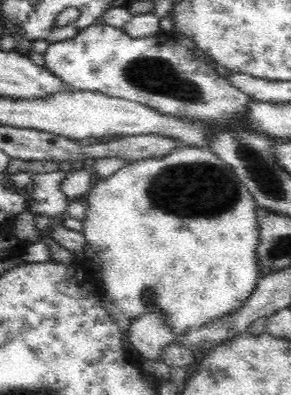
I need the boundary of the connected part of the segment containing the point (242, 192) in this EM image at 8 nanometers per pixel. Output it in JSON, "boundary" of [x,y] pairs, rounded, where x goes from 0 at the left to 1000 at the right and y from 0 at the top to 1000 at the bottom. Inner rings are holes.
{"boundary":[[[636,372],[619,385],[591,385],[557,400],[505,400],[478,408],[443,408],[436,420],[412,425],[378,451],[330,453],[320,473],[285,501],[299,519],[285,559],[285,595],[299,620],[323,630],[323,638],[347,658],[344,699],[357,724],[357,752],[371,754],[392,775],[402,775],[440,800],[454,815],[474,797],[491,797],[498,772],[529,772],[550,792],[564,792],[570,810],[598,828],[598,843],[612,851],[656,835],[674,835],[718,815],[756,803],[787,797],[797,787],[825,780],[835,765],[866,744],[880,729],[887,694],[897,689],[883,666],[887,618],[893,618],[890,572],[883,559],[883,516],[866,491],[845,481],[845,471],[811,451],[790,420],[718,375]]]}

